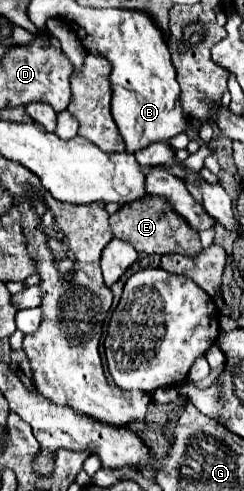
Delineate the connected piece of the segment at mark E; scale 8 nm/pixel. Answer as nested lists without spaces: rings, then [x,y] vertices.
[[[148,195],[144,201],[138,203],[128,203],[122,205],[114,215],[110,215],[110,227],[114,237],[128,241],[132,247],[136,247],[136,251],[144,251],[144,253],[158,253],[158,255],[166,255],[166,253],[178,253],[184,257],[194,257],[202,251],[198,233],[186,223],[186,219],[178,217],[176,211],[172,211],[172,207],[166,203],[166,199],[162,197],[152,197]]]

